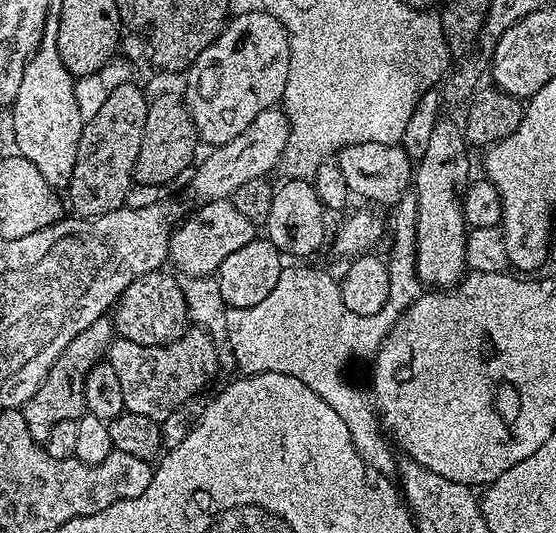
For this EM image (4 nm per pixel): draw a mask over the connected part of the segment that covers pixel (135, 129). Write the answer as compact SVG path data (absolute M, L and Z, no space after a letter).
M128 81L122 83L117 87L109 89L108 95L106 96L106 104L102 104L102 108L98 108L98 112L92 118L87 119L82 128L82 136L78 140L78 156L74 156L74 172L70 176L66 187L66 193L68 193L68 198L66 196L67 205L70 207L72 205L71 213L73 215L79 216L81 218L93 218L94 216L102 216L106 212L114 212L115 210L121 209L125 205L124 202L128 198L128 178L130 182L130 175L136 169L136 157L138 156L138 148L142 148L142 132L146 128L146 112L148 111L148 103L150 101L149 95L144 95L138 87L134 86L135 83Z

